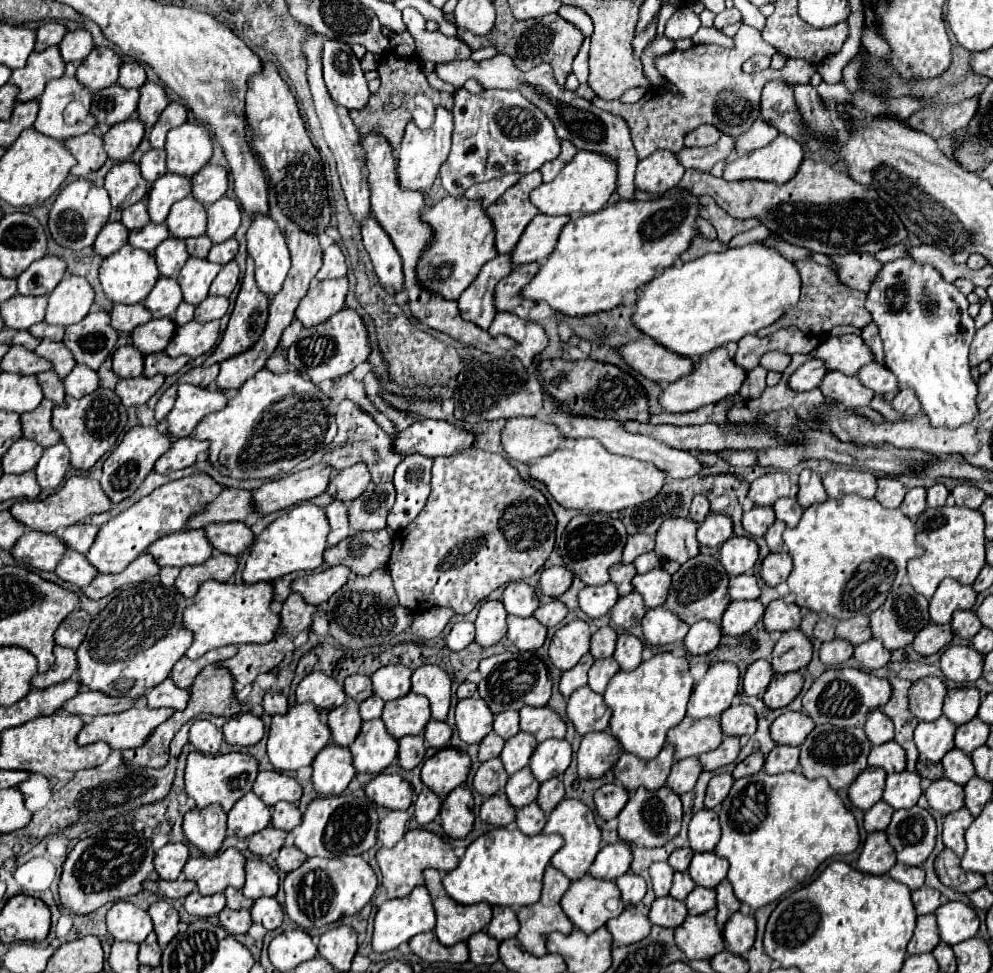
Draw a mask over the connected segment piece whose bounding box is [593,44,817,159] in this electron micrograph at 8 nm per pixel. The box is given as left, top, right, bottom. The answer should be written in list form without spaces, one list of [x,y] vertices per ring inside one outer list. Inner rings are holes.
[[[716,44],[693,45],[686,51],[671,51],[657,57],[655,67],[673,87],[677,87],[681,95],[675,95],[673,91],[660,86],[659,89],[647,89],[643,99],[639,99],[637,103],[623,103],[619,99],[605,101],[601,97],[595,97],[593,103],[605,111],[621,115],[629,123],[637,157],[645,159],[655,149],[669,149],[673,153],[679,153],[685,147],[685,135],[689,131],[695,131],[695,127],[703,123],[711,123],[723,133],[739,137],[759,117],[759,97],[763,83],[773,79],[787,79],[789,83],[809,83],[811,75],[817,71],[817,67],[807,61],[789,59],[779,71],[767,69],[745,75],[741,69],[743,61],[745,59],[737,51],[737,47],[725,49]]]

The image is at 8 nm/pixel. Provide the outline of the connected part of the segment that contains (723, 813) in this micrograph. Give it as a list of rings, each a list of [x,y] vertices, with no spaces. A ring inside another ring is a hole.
[[[759,771],[757,775],[753,775],[753,777],[749,777],[749,779],[737,779],[737,781],[733,783],[729,795],[725,797],[725,801],[723,801],[721,807],[719,807],[719,821],[721,821],[721,831],[723,831],[723,835],[721,835],[721,841],[719,841],[717,847],[715,847],[715,855],[719,855],[719,857],[723,857],[723,859],[729,861],[731,867],[729,867],[727,879],[729,879],[729,883],[733,885],[733,893],[735,893],[735,897],[737,897],[741,903],[749,905],[751,909],[761,909],[761,907],[765,907],[765,905],[781,899],[785,893],[789,893],[789,891],[805,885],[805,883],[813,877],[813,873],[817,871],[817,867],[819,867],[823,861],[827,861],[827,859],[833,857],[833,855],[853,853],[853,851],[857,849],[857,845],[859,845],[857,821],[855,821],[853,813],[843,805],[843,801],[839,799],[839,795],[829,787],[829,783],[827,783],[825,779],[813,779],[813,781],[809,781],[809,779],[803,777],[799,771],[779,773],[779,775],[767,775],[767,773]],[[797,867],[803,867],[803,873],[805,873],[803,877],[795,877],[795,869],[797,869]]]

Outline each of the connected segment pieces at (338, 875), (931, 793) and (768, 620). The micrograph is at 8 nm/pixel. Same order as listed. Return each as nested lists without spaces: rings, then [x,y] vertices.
[[[309,857],[299,869],[291,871],[285,877],[285,913],[301,929],[325,927],[341,917],[359,913],[373,897],[377,887],[377,877],[369,863],[361,857],[343,857],[343,859],[321,859]]]
[[[945,777],[933,781],[925,789],[925,797],[929,801],[929,807],[939,811],[941,815],[953,813],[963,807],[963,787]]]
[[[785,599],[771,601],[769,607],[765,609],[763,623],[767,633],[783,633],[783,631],[797,629],[801,623],[799,607],[795,603],[787,603]]]

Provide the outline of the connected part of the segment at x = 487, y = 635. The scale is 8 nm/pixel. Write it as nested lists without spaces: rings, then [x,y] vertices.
[[[485,601],[475,619],[475,629],[477,629],[475,643],[479,643],[481,647],[491,647],[499,643],[507,633],[505,617],[507,613],[501,601]]]

